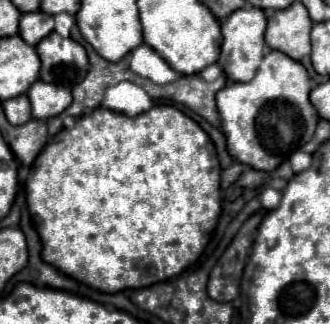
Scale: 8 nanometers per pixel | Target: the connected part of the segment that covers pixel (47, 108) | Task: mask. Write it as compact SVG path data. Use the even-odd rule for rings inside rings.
M38 80L28 90L30 106L32 106L32 118L36 120L48 120L52 116L62 114L72 104L72 94L62 84L50 84L44 80Z

